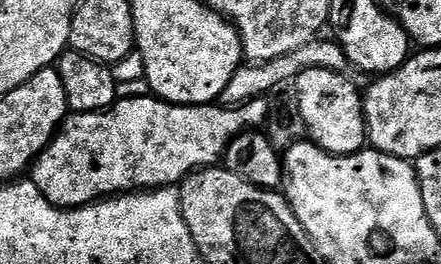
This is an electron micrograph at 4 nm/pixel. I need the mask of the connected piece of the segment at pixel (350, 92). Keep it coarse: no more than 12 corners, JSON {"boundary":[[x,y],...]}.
{"boundary":[[323,68],[295,79],[308,137],[328,154],[366,149],[363,94]]}

